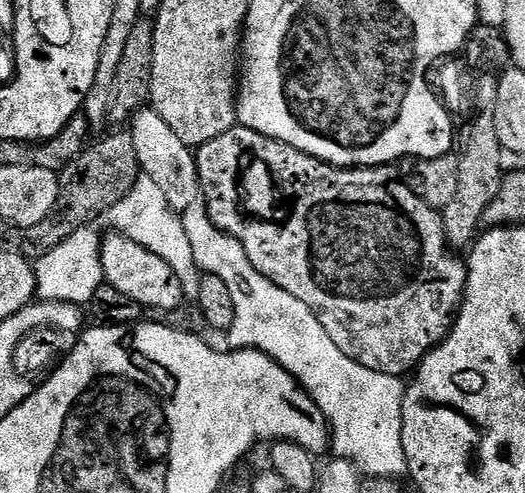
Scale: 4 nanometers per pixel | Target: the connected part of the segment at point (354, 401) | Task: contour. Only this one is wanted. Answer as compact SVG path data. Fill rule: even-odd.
M188 219L185 229L197 268L221 278L231 291L235 322L227 333L229 346L265 352L298 379L323 410L331 429L332 451L337 451L334 453L340 459L356 464L366 477L404 477L409 471L409 460L403 450L406 381L371 370L343 353L311 308L255 270L242 244L226 235L212 219Z

